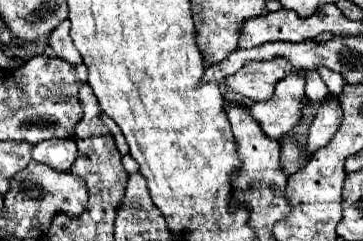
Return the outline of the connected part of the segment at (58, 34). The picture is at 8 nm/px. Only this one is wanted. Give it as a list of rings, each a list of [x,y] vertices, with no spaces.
[[[68,21],[60,23],[54,29],[54,33],[50,35],[50,47],[54,49],[54,53],[60,59],[64,59],[64,61],[68,61],[72,65],[78,65],[78,63],[82,63],[82,59],[80,59],[80,53],[76,51],[76,47],[72,45],[72,39],[70,39],[68,31],[70,31],[70,23]]]

